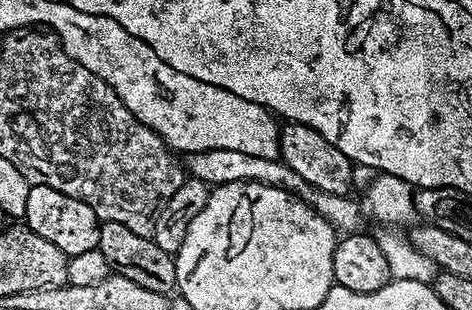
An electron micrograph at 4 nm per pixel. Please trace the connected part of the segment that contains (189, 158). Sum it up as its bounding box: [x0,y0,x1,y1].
[185,150,365,234]

